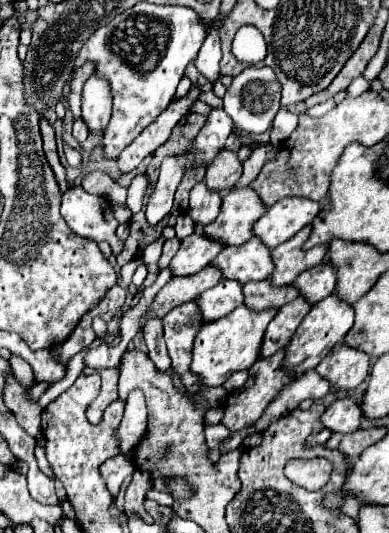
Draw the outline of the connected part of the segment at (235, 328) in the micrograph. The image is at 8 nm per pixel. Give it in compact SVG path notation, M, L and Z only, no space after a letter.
M241 305L235 311L231 311L231 315L225 315L223 319L211 321L205 327L201 327L193 343L193 363L191 363L191 371L201 377L201 385L217 387L223 385L231 373L249 369L259 359L265 329L275 315L277 311L271 309L259 311L259 315L255 315L255 311L247 311L247 307Z

